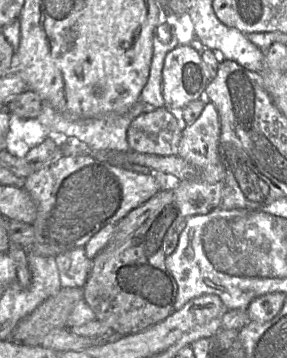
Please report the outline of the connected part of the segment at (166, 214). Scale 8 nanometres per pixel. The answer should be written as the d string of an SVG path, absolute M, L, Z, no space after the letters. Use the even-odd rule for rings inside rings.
M208 102L199 118L182 131L178 156L192 164L198 171L199 179L177 182L171 200L153 213L135 232L116 248L104 248L91 260L90 272L84 285L83 299L95 314L95 319L107 325L119 336L141 332L166 319L174 312L177 297L177 283L166 267L164 244L182 220L191 216L208 214L220 206L225 180L225 168L219 157L221 135L220 117L216 106Z

